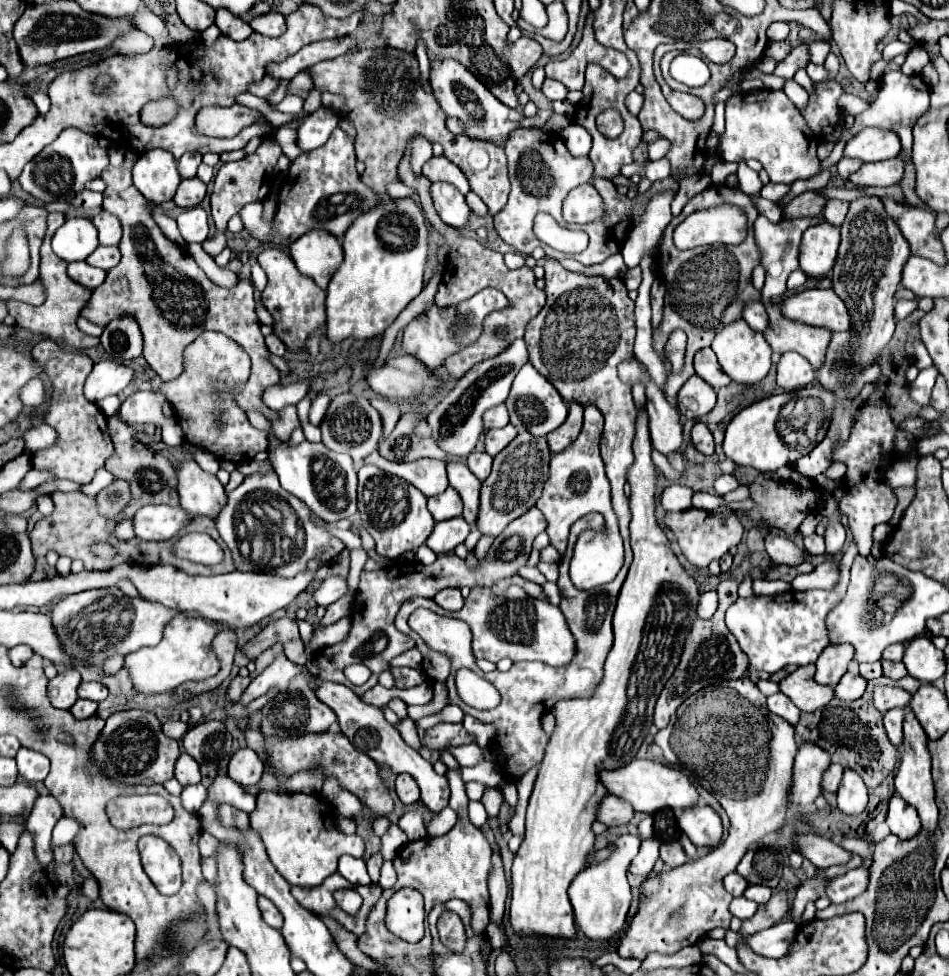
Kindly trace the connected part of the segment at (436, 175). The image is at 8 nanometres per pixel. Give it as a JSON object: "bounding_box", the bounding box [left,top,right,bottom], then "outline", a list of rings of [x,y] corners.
{"bounding_box":[422,157,470,195],"outline":[[[432,157],[430,161],[426,161],[424,167],[422,167],[422,175],[432,183],[452,183],[452,185],[456,185],[458,191],[464,193],[464,195],[470,191],[470,183],[468,183],[468,179],[464,177],[464,173],[462,173],[456,165],[452,165],[452,161],[448,161],[446,157]]]}

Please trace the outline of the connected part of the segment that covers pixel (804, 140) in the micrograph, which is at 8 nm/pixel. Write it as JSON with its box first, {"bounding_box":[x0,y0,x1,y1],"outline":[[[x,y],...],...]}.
{"bounding_box":[718,89,820,185],"outline":[[[760,89],[752,93],[752,99],[750,95],[744,95],[744,99],[726,101],[726,131],[720,137],[720,145],[718,145],[718,155],[722,161],[740,163],[740,161],[756,159],[762,163],[772,183],[790,185],[796,179],[810,179],[820,173],[820,159],[816,157],[816,147],[818,147],[818,137],[806,131],[806,123],[802,123],[800,111],[790,103],[790,99],[782,91]]]}

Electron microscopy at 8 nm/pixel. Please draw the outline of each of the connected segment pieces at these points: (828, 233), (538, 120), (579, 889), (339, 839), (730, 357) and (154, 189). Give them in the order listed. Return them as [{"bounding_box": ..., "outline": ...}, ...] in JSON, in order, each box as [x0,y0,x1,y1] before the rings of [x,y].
[{"bounding_box":[800,223,840,279],"outline":[[[820,223],[804,231],[800,247],[800,269],[812,279],[824,279],[832,273],[840,245],[840,229]]]},{"bounding_box":[430,59,552,145],"outline":[[[438,59],[430,63],[430,85],[434,91],[436,101],[440,103],[442,111],[446,117],[454,117],[462,121],[464,125],[464,135],[470,139],[480,139],[480,141],[490,141],[494,145],[504,145],[508,139],[508,133],[518,129],[518,127],[542,127],[550,117],[552,111],[538,111],[534,117],[524,117],[516,109],[510,109],[502,105],[466,67],[462,67],[458,61],[448,61],[448,59]]]},{"bounding_box":[568,833,640,945],"outline":[[[634,833],[620,835],[616,841],[614,855],[596,865],[588,865],[582,873],[578,873],[574,877],[574,881],[568,889],[572,907],[574,907],[574,915],[576,915],[576,925],[596,945],[618,939],[626,927],[626,917],[628,917],[630,901],[632,901],[626,871],[628,871],[630,861],[636,857],[638,849],[640,849],[638,835],[634,835]]]},{"bounding_box":[250,793,366,887],"outline":[[[258,793],[250,825],[260,833],[270,861],[290,885],[316,887],[336,871],[342,855],[364,857],[366,851],[364,839],[360,835],[344,835],[334,827],[328,811],[320,811],[318,797],[310,793]]]},{"bounding_box":[712,319,772,385],"outline":[[[738,319],[736,323],[726,325],[714,337],[712,349],[718,357],[718,363],[724,369],[724,373],[736,383],[744,383],[744,385],[758,383],[766,377],[766,373],[770,371],[770,365],[772,365],[772,347],[764,339],[764,335],[758,331],[752,331],[744,319]]]},{"bounding_box":[132,149,180,203],"outline":[[[162,149],[142,153],[134,163],[132,175],[136,189],[152,203],[172,201],[180,185],[176,159]]]}]

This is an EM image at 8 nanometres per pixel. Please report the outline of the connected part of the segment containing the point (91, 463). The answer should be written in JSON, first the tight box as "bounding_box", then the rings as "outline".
{"bounding_box":[32,339,114,483],"outline":[[[52,339],[40,341],[32,349],[34,359],[46,367],[46,375],[52,383],[52,403],[44,413],[44,421],[58,431],[58,441],[50,449],[36,451],[32,455],[32,465],[36,469],[48,469],[60,479],[70,479],[76,483],[90,483],[98,469],[104,467],[106,459],[114,453],[114,443],[108,433],[108,421],[104,413],[84,396],[83,388],[93,368],[93,361],[83,352],[60,347]]]}

